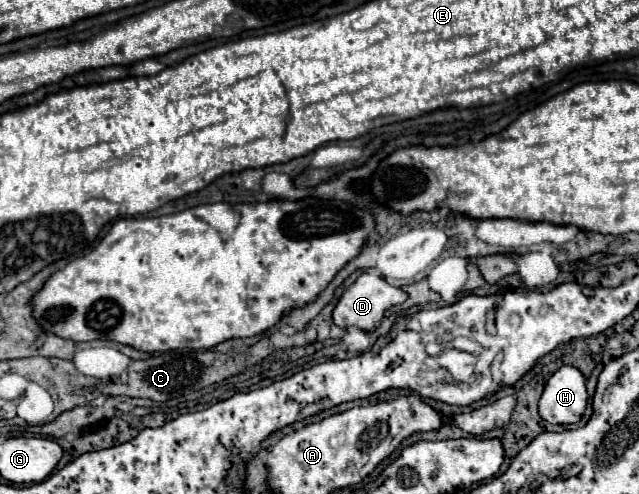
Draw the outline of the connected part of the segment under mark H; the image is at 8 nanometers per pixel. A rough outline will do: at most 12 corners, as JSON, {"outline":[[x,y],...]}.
{"outline":[[576,367],[558,369],[540,399],[548,423],[578,423],[588,403]]}

